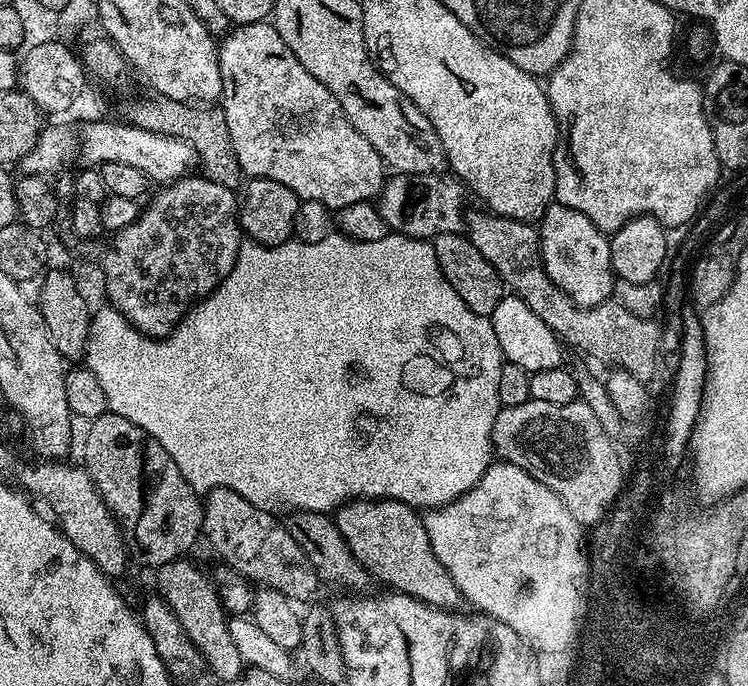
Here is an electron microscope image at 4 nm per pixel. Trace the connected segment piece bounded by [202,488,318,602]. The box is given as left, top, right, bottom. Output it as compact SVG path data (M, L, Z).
M215 488L213 492L207 493L204 505L204 531L203 539L212 543L212 548L225 560L227 567L232 569L241 576L247 578L253 585L273 588L278 590L282 595L287 596L293 602L300 600L311 601L312 595L316 592L318 577L314 566L310 566L310 558L302 554L302 546L290 538L287 527L280 524L275 515L271 512L264 512L260 508L255 508L246 498L242 498L237 492L229 488Z

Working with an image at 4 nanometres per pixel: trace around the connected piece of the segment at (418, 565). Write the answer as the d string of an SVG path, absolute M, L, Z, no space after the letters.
M350 500L337 508L334 519L346 546L358 558L373 581L381 580L385 589L402 592L418 598L433 608L456 610L461 607L462 597L454 578L434 558L430 538L426 534L424 517L417 509L397 500Z

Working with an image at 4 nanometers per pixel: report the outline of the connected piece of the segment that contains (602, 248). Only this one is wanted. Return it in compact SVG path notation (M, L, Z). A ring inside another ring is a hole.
M553 202L539 221L538 231L546 274L550 274L550 282L567 294L576 307L589 308L613 295L614 273L609 237L598 230L598 226L594 226L586 214L578 214L578 210L570 210L570 206Z

